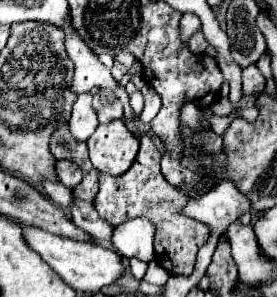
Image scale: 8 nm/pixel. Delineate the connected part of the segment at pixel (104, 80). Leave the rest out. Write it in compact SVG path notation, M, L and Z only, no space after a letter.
M66 17L64 33L66 33L66 51L68 51L70 59L74 61L74 79L72 79L74 91L84 93L84 91L90 91L96 85L100 85L102 89L104 87L112 89L116 99L120 99L122 105L124 105L124 121L132 123L136 119L136 113L130 107L130 99L128 99L126 89L112 77L110 69L100 63L100 59L94 55L94 51L76 33L70 17Z

